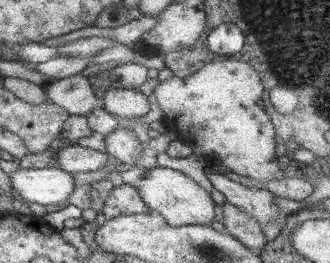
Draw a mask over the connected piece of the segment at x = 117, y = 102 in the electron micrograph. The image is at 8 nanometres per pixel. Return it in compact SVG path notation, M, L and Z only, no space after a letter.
M109 86L105 91L103 107L121 120L143 117L151 110L149 100L138 89L118 89Z

